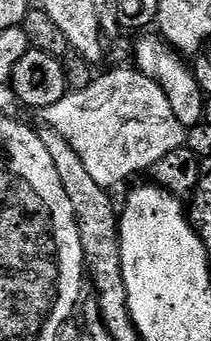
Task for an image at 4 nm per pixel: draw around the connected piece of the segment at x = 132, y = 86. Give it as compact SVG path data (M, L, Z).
M129 65L117 67L106 75L98 74L93 83L87 85L87 89L69 91L43 112L43 119L48 126L63 135L67 145L71 145L71 149L75 149L79 157L83 157L83 166L87 168L87 173L91 173L95 185L106 189L114 189L113 187L127 182L140 171L148 172L155 161L160 161L162 157L167 157L167 153L186 146L187 129L175 117L166 93L155 80Z

